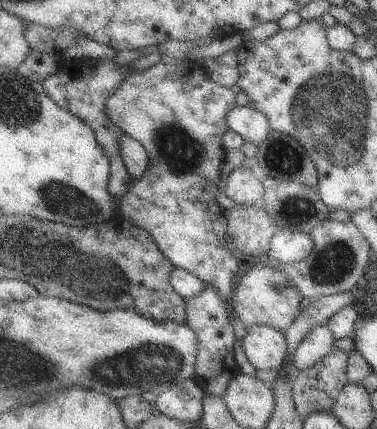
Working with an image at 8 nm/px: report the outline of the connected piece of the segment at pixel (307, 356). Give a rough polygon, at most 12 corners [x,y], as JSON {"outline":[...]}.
{"outline":[[329,324],[313,328],[297,348],[298,372],[315,368],[333,352]]}

